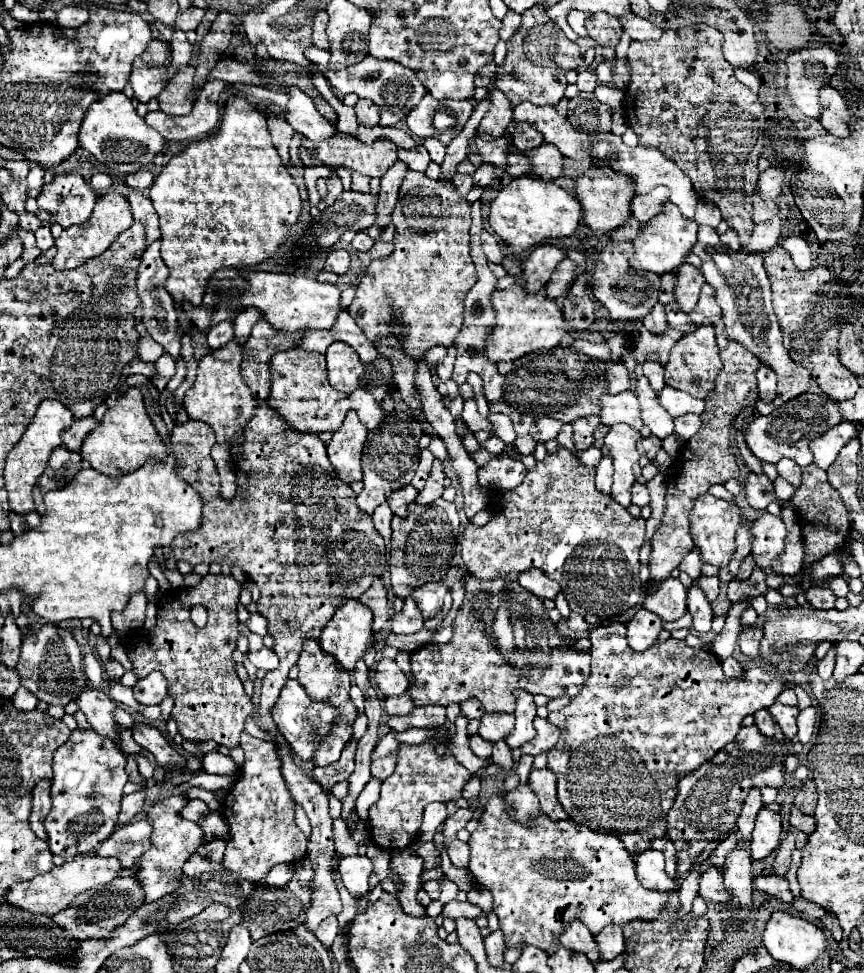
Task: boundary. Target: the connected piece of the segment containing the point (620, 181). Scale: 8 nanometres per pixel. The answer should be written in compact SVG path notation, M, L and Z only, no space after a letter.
M591 166L585 174L577 176L575 180L575 198L579 200L585 212L583 222L591 230L599 230L599 232L611 232L621 224L625 224L625 220L631 216L629 206L631 206L633 194L635 194L635 188L627 180L627 176L619 176L617 172L605 166Z

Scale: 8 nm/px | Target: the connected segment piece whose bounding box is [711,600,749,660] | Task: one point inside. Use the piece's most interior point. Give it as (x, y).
(723, 646)

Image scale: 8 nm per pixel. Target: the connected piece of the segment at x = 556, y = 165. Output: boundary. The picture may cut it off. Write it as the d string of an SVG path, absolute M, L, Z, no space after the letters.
M541 144L539 148L533 148L531 152L523 152L529 158L531 170L527 172L531 178L541 178L541 180L555 180L561 176L563 162L565 158L561 156L559 150L555 150L551 144Z

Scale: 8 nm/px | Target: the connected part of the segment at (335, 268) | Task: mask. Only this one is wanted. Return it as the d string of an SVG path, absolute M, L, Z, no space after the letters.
M343 248L331 250L325 260L325 270L335 272L335 274L345 274L349 270L349 252Z

